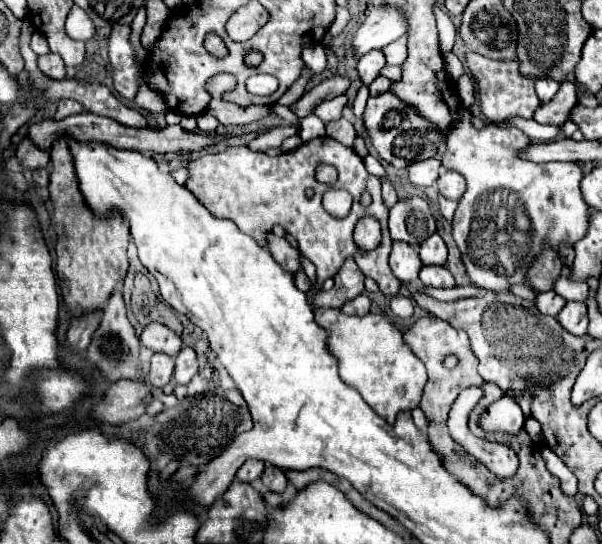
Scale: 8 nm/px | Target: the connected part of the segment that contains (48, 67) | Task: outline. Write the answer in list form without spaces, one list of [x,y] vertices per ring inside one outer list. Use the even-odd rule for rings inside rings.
[[[44,54],[44,56],[38,56],[38,68],[48,76],[48,78],[54,78],[54,80],[62,80],[66,76],[66,66],[62,62],[62,58],[58,54]]]

